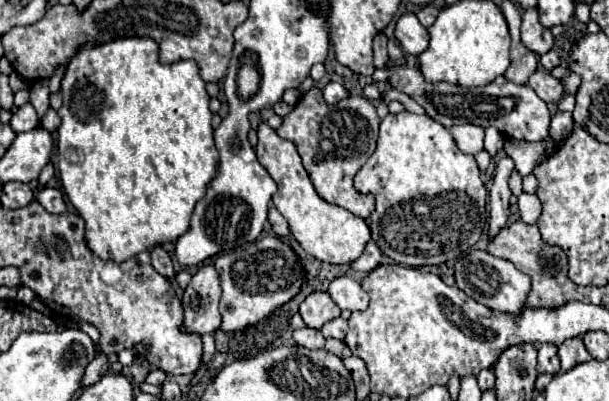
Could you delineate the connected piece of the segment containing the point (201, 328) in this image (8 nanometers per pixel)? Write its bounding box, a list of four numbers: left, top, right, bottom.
[181,265,219,335]

